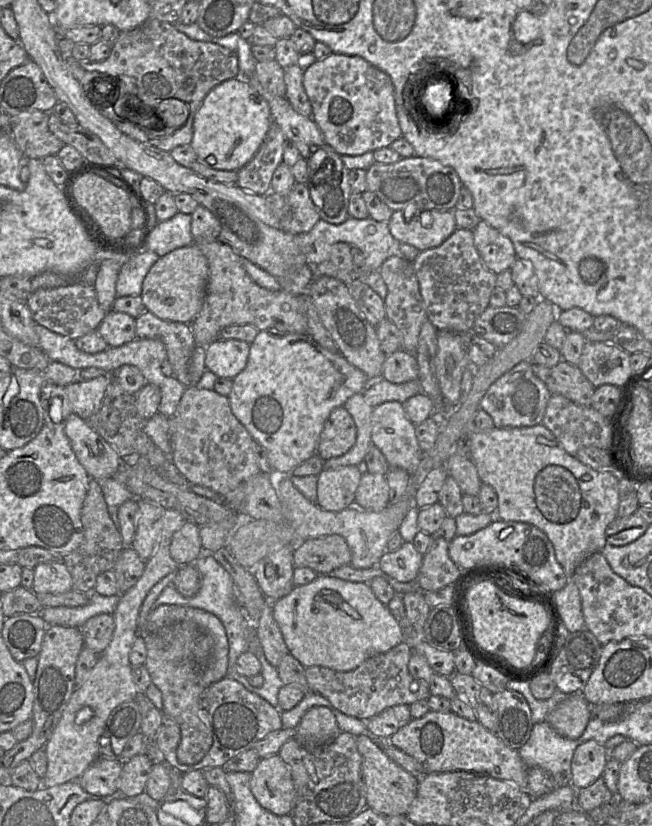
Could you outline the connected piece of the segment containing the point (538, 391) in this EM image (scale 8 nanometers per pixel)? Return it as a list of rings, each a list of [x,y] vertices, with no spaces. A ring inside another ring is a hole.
[[[524,360],[488,388],[480,401],[480,408],[492,417],[495,427],[529,427],[542,423],[550,396],[546,384],[534,374],[532,360]]]

